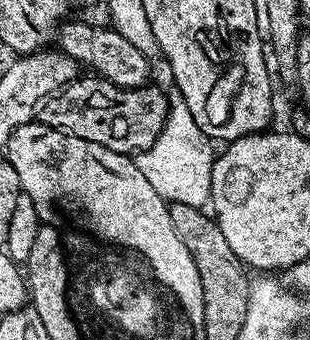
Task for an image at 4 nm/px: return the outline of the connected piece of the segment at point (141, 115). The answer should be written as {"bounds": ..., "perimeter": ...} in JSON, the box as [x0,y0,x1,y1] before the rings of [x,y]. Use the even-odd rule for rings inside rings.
{"bounds":[37,75,170,155],"perimeter":[[[97,75],[79,76],[69,85],[63,86],[41,104],[37,120],[53,129],[64,129],[67,133],[92,143],[100,143],[117,153],[137,155],[152,147],[165,125],[170,102],[161,89],[125,89],[103,81]]]}

